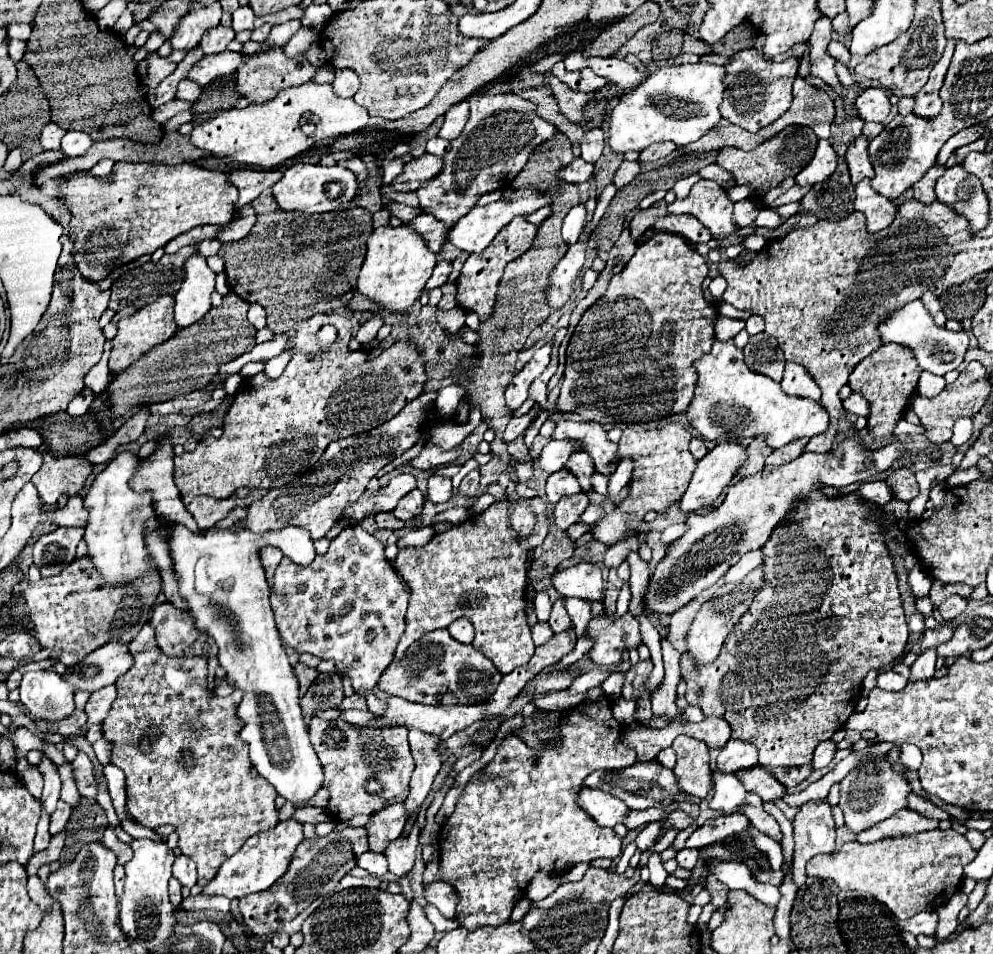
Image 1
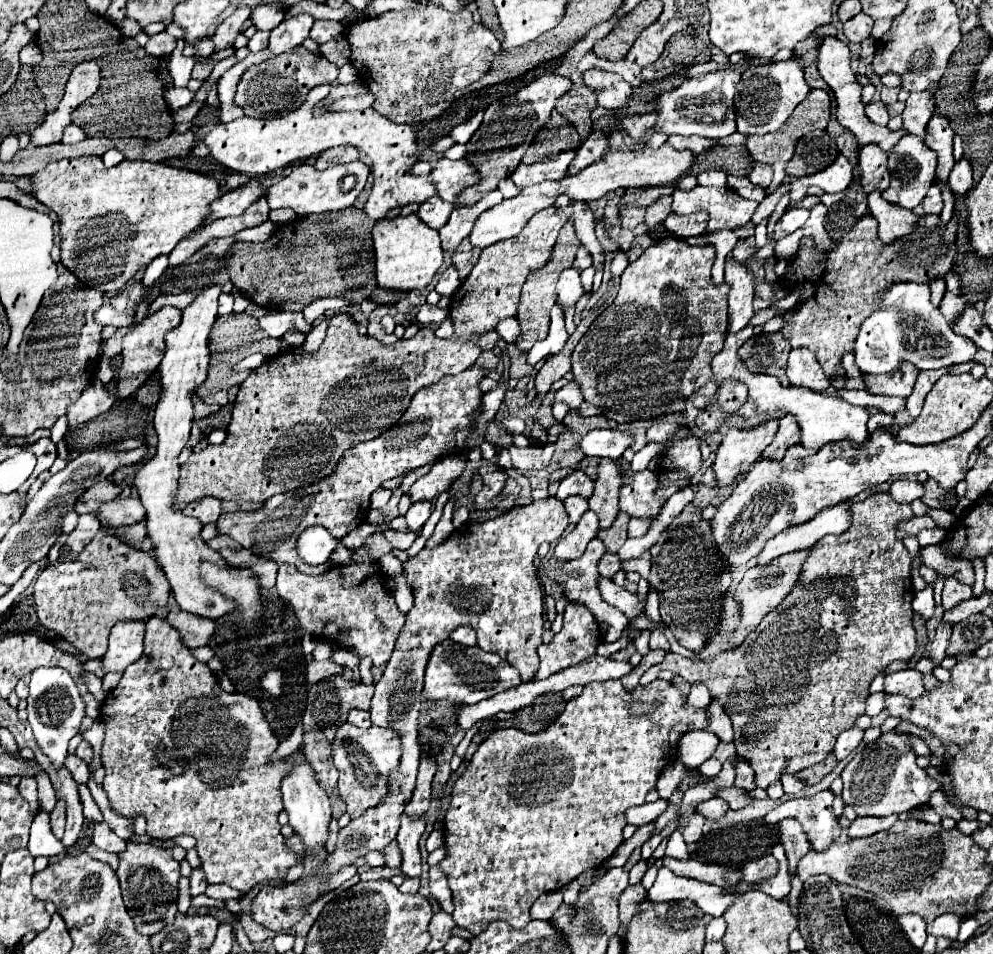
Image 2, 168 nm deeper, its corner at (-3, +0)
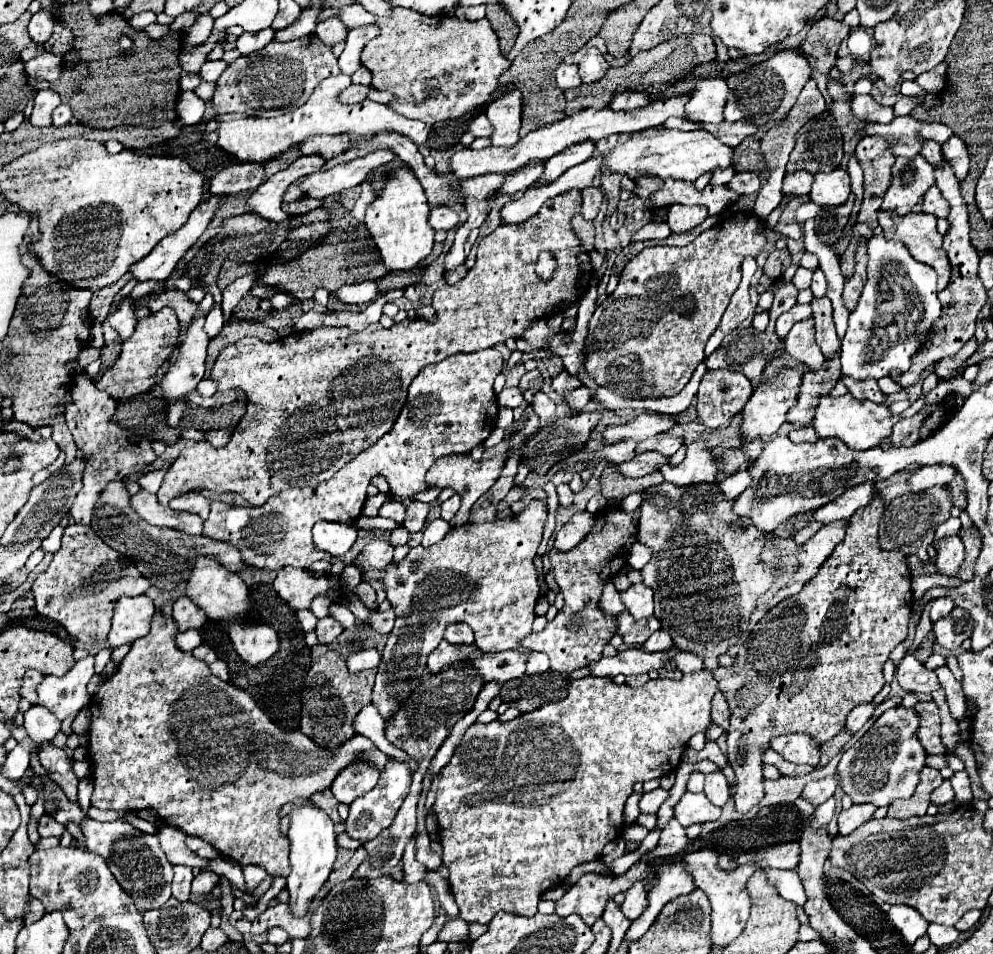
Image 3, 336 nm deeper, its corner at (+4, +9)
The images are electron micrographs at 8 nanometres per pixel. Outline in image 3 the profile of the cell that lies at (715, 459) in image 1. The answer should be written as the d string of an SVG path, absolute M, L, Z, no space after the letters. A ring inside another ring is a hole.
M784 369L780 375L776 375L770 381L764 381L762 385L758 385L758 389L754 391L754 395L748 399L740 421L740 439L746 441L754 441L754 439L768 439L772 437L778 427L786 421L786 409L790 409L790 405L794 405L794 397L798 395L798 385L802 381L802 373L794 371L794 369Z

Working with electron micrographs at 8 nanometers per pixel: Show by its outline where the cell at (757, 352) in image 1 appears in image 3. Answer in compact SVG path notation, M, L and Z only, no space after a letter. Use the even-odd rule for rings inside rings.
M774 325L766 327L766 331L758 331L754 327L736 329L724 347L716 349L708 359L708 369L734 369L746 373L752 381L762 381L764 367L774 359L780 357L784 351L782 339L776 335Z

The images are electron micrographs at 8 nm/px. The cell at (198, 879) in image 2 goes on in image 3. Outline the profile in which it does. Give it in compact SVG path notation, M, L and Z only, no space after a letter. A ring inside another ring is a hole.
M200 871L194 879L192 879L192 893L202 895L202 893L210 893L210 889L216 885L218 875L212 871Z

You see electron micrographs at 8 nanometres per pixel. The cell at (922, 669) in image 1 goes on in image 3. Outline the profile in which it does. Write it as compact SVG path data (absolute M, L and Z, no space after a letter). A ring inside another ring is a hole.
M950 597L934 599L932 605L930 605L930 621L932 621L932 623L940 621L940 619L946 617L946 613L950 613L952 609L954 609L954 603L950 601Z

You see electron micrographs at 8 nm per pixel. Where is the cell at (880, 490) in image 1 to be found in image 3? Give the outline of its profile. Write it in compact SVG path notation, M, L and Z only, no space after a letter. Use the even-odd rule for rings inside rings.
M932 465L932 467L920 467L918 471L910 473L908 477L908 487L912 493L918 493L918 491L924 491L928 487L934 487L934 485L946 485L952 481L954 477L954 469L950 467L944 467L944 465Z

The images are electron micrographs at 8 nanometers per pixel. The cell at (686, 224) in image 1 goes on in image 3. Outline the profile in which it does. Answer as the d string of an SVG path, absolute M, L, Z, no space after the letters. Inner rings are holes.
M670 205L668 209L668 227L672 233L690 231L696 225L700 225L708 217L706 207L694 205L694 207L682 207L682 205Z

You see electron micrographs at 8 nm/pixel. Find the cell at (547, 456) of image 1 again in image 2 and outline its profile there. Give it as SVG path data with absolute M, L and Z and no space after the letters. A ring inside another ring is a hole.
M591 430L581 438L581 452L585 452L585 456L617 460L629 446L633 446L633 442L631 430Z

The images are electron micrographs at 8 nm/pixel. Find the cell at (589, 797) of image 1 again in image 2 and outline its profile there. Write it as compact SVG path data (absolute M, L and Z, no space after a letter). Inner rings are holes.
M655 800L655 802L649 802L649 804L641 804L641 806L635 806L635 808L627 810L625 820L629 824L643 826L643 824L655 822L667 810L667 806L669 806L669 802L665 802L665 800Z

